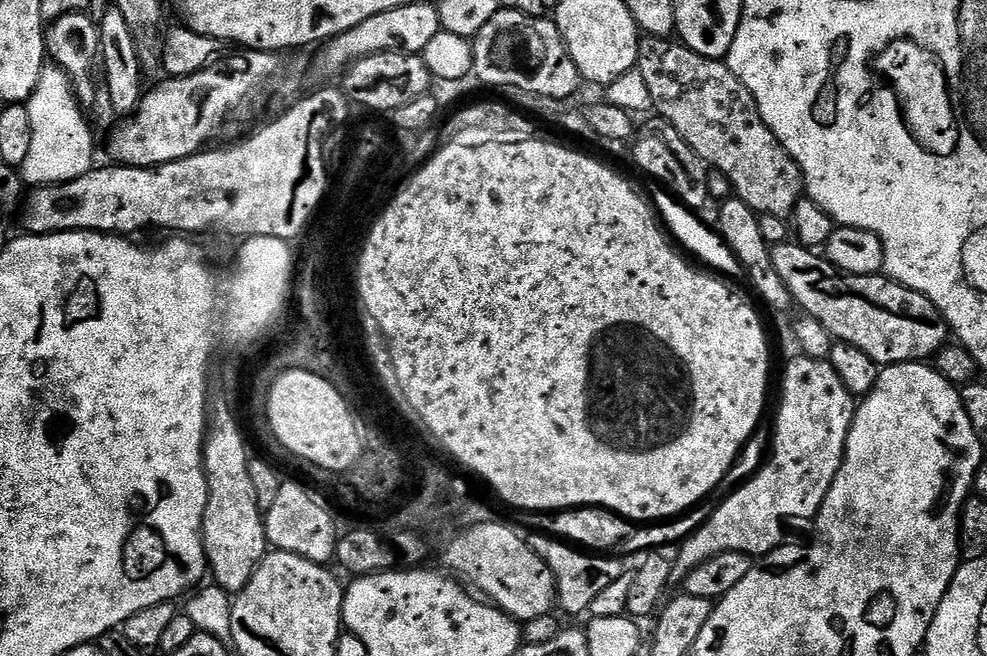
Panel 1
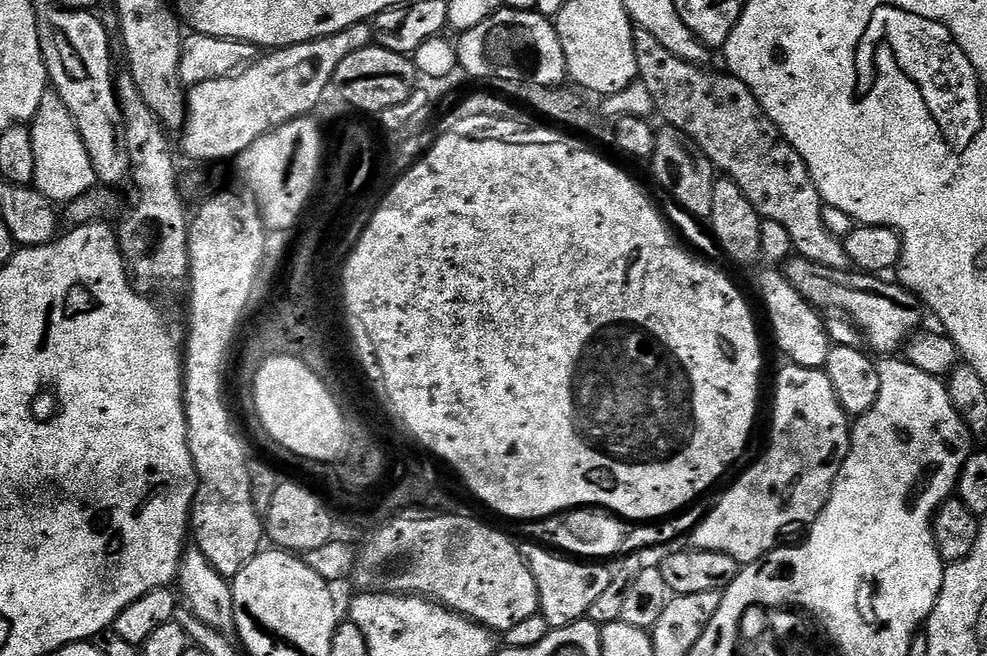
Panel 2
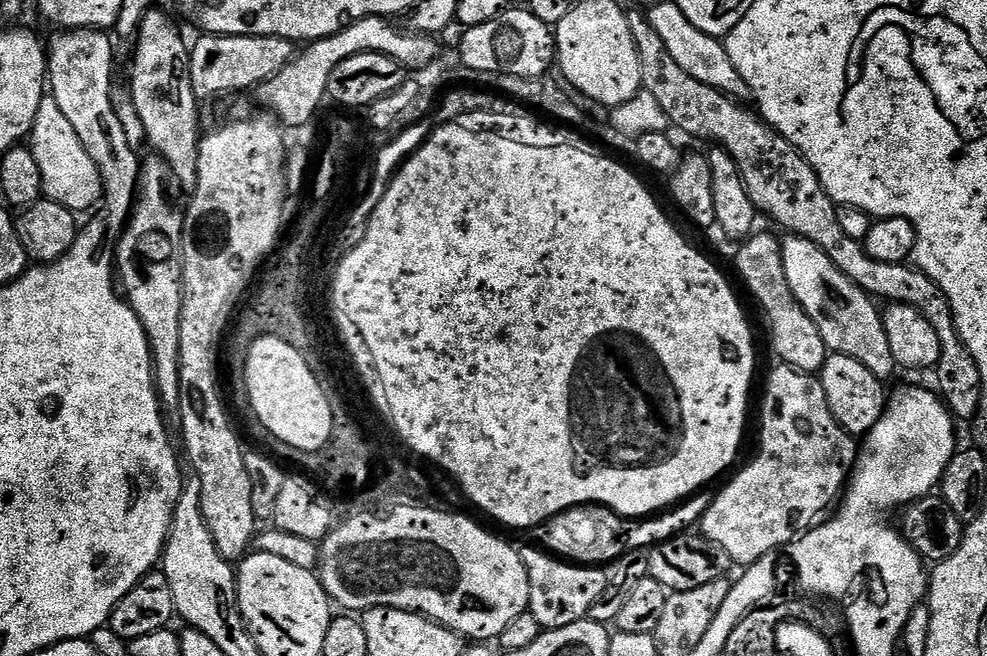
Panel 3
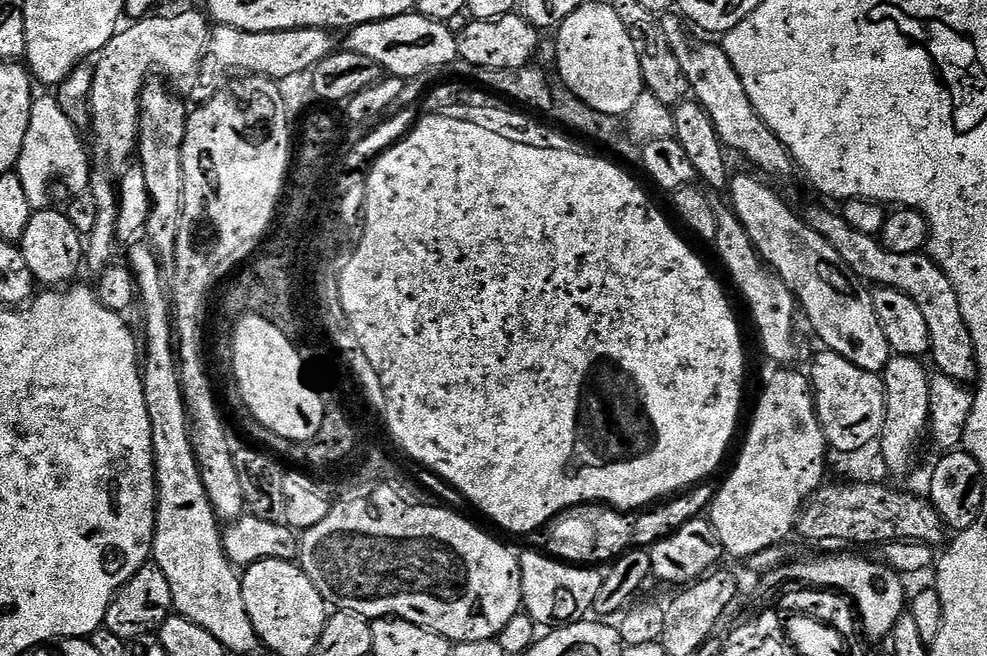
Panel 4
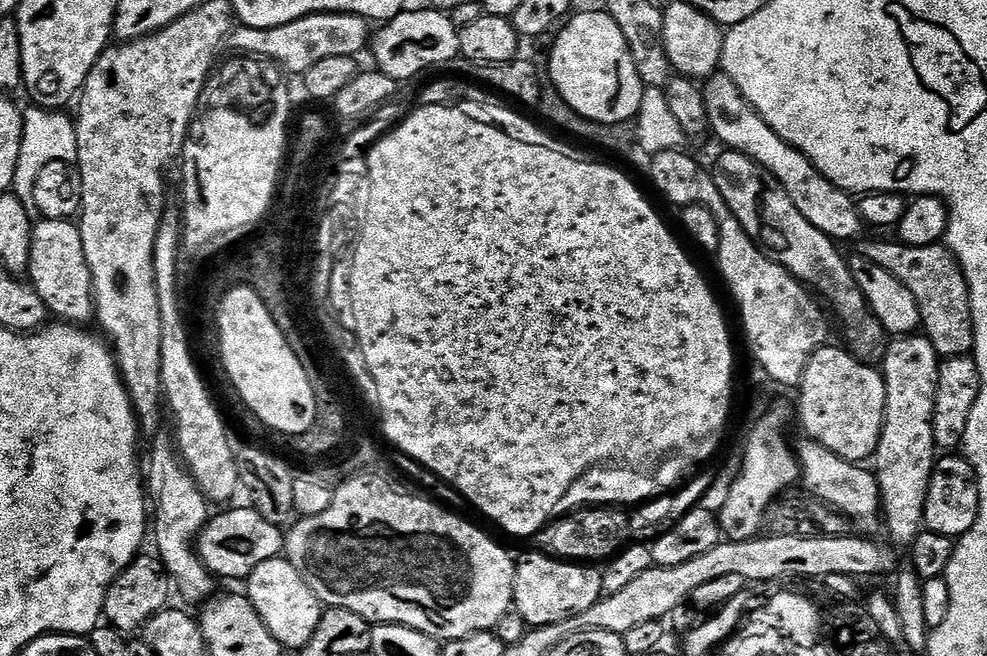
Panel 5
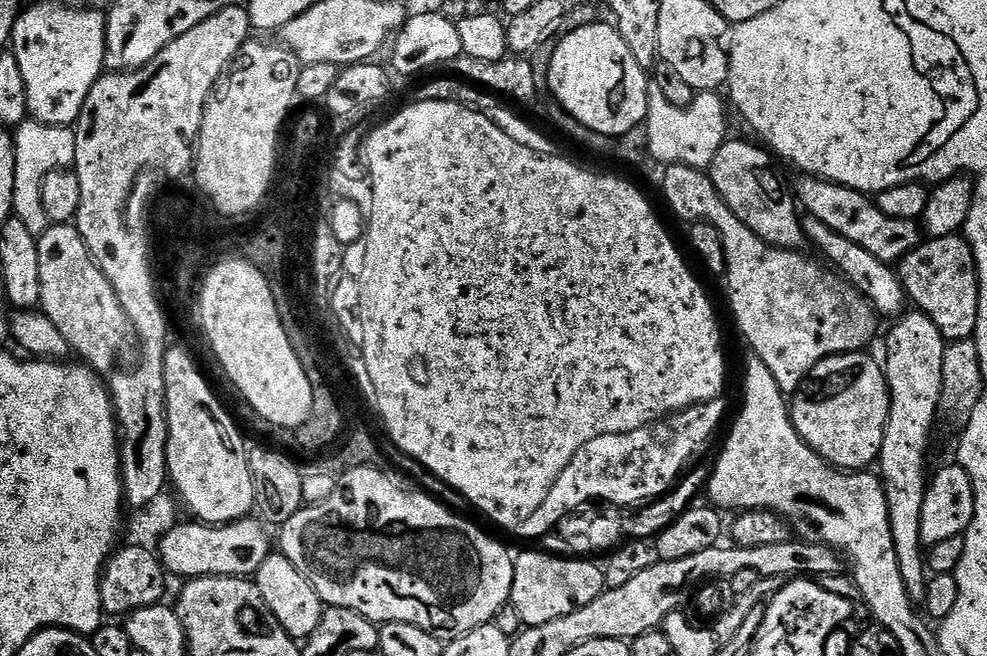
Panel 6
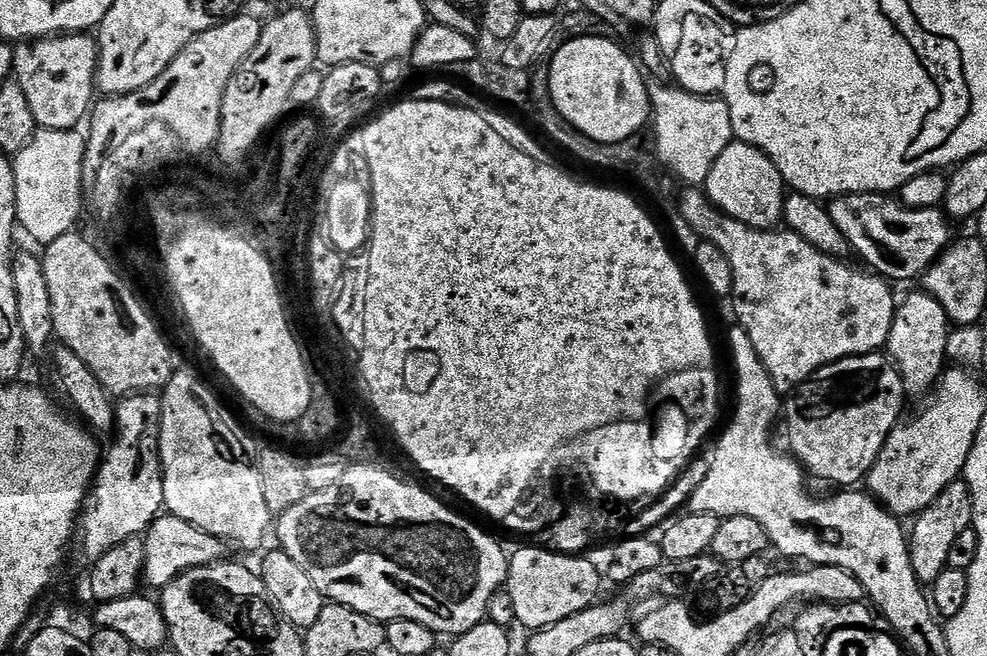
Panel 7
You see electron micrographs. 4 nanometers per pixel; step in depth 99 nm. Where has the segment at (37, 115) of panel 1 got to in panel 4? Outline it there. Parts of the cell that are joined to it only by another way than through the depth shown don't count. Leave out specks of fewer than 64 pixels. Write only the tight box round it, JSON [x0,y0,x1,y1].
[15,95,93,210]

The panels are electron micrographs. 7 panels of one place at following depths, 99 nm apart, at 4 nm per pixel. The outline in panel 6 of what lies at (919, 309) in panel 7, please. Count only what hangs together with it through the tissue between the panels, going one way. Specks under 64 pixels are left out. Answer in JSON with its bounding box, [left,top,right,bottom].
[878,310,946,605]

